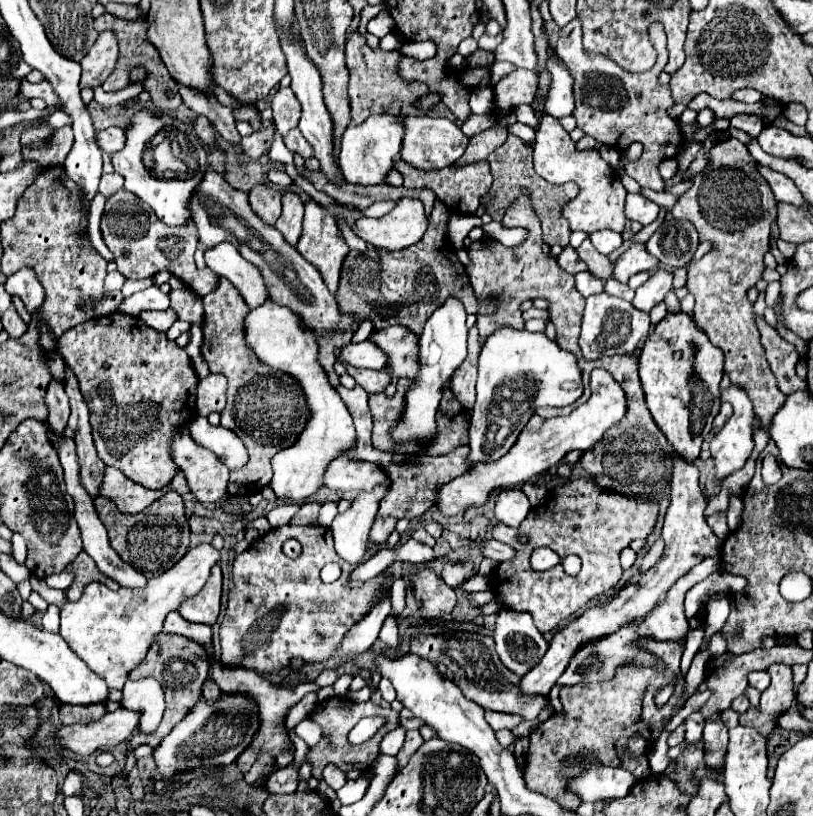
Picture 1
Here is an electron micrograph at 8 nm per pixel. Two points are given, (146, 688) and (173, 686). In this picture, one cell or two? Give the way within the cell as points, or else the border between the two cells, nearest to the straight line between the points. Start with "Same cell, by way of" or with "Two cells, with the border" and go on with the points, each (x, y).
Two cells, with the border (129, 680), (138, 681), (149, 677), (157, 679), (163, 688), (166, 703), (163, 718), (155, 731), (143, 733), (137, 729)

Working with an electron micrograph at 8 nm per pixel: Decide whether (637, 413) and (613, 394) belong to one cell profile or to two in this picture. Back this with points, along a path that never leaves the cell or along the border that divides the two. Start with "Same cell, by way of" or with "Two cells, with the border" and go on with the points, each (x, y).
Two cells, with the border (593, 371), (596, 368), (608, 371), (613, 376), (613, 379), (619, 382), (621, 389), (624, 389), (627, 412), (623, 419)

